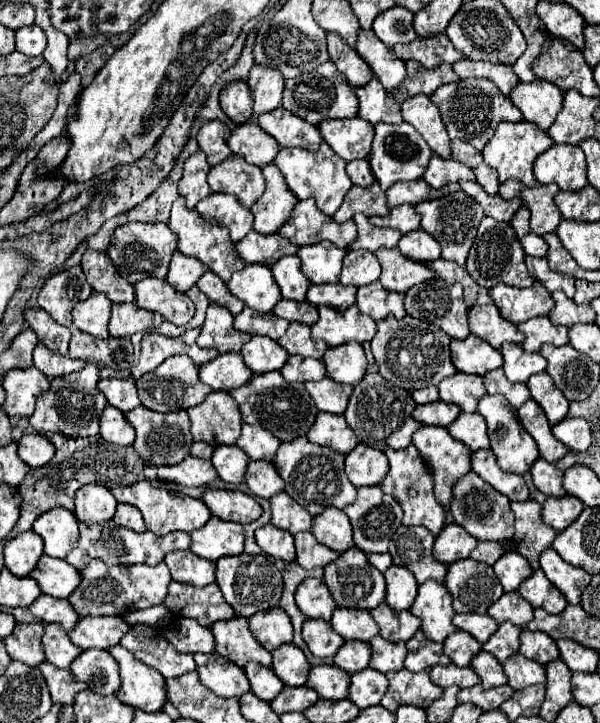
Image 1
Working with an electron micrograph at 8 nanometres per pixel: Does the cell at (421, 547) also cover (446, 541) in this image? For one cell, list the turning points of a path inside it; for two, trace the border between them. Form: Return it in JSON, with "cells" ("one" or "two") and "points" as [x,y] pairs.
{"cells":"two","points":[[436,536],[432,550],[433,557],[435,557],[435,559],[439,561],[439,563],[444,563],[448,566]]}

